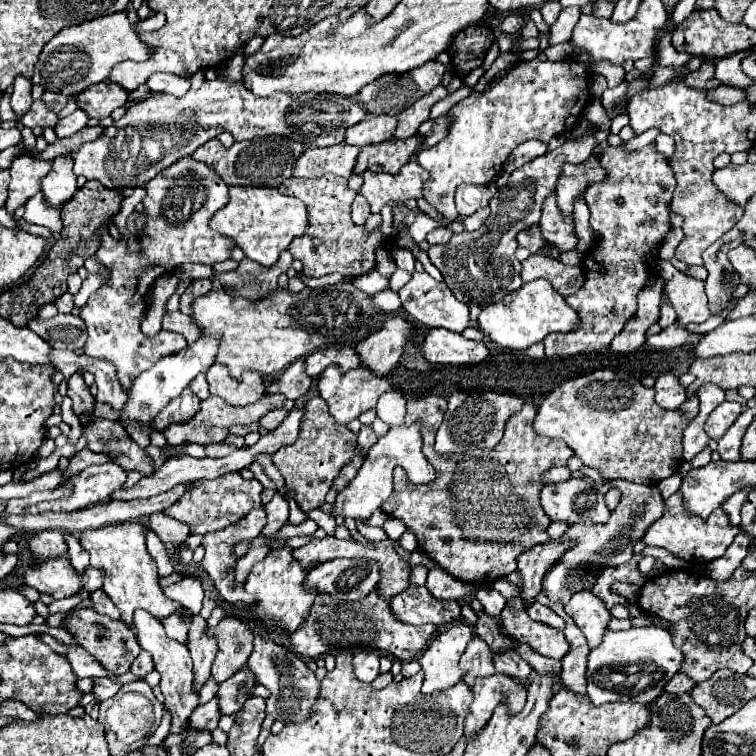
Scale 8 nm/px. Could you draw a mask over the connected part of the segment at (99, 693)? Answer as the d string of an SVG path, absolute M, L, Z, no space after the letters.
M96 678L92 692L96 694L96 700L106 700L112 698L118 690L120 690L120 682L114 682L112 678Z

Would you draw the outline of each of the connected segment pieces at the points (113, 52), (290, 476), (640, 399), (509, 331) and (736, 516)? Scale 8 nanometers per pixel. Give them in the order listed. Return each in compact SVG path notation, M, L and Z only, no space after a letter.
M114 12L108 16L100 16L78 26L62 28L44 48L38 58L38 66L34 66L32 84L40 84L46 90L62 92L64 96L80 94L84 88L106 80L112 68L122 60L146 60L154 48L150 48L140 36L132 30L126 12Z
M312 398L306 402L306 418L300 430L298 440L292 446L284 446L274 454L274 464L286 480L286 486L294 492L298 506L302 510L314 510L324 504L324 496L330 490L330 482L334 474L338 474L340 466L350 460L350 454L356 446L356 434L346 426L338 424L322 398Z
M604 368L592 374L570 378L554 392L550 392L538 408L538 414L534 418L534 430L542 436L564 440L586 466L596 468L606 480L624 478L630 482L656 486L660 480L678 472L682 464L682 432L696 414L697 396L688 398L676 410L664 410L654 402L654 390L644 388L638 378L628 372Z
M546 280L524 282L518 290L506 294L502 300L492 302L482 308L478 316L478 328L490 336L490 340L502 348L510 350L528 350L532 344L542 342L550 332L572 330L578 316L566 304L566 300L550 286Z
M742 488L738 490L736 494L732 494L730 498L726 498L722 502L722 510L728 514L730 518L730 526L740 526L740 510L742 510L742 504L746 502L746 496L752 492L754 488Z

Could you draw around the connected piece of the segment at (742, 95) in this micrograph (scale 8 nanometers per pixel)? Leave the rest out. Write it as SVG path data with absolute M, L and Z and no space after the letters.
M718 86L718 88L710 90L710 96L722 104L738 104L738 102L748 100L746 92L742 88L732 88L732 86Z

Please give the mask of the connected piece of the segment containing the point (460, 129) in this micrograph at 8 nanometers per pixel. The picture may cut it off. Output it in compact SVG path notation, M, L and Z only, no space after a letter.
M528 60L508 70L498 84L486 94L470 94L458 102L452 114L452 126L444 140L432 148L424 148L416 154L418 164L430 172L424 184L424 198L438 210L446 222L456 218L454 214L454 190L462 182L488 184L496 180L500 166L510 152L526 142L540 140L548 144L552 138L572 130L576 118L590 104L588 92L588 64L580 60Z

